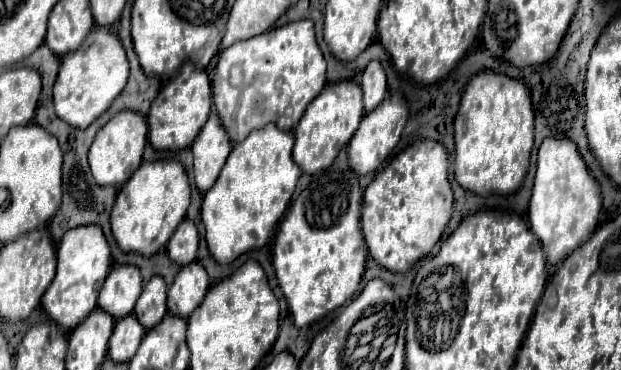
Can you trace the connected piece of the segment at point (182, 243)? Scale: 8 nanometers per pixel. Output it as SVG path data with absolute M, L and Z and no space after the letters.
M184 220L174 236L170 238L166 252L170 256L172 262L176 264L190 264L190 260L196 260L196 252L198 252L198 230L194 226L192 220Z

